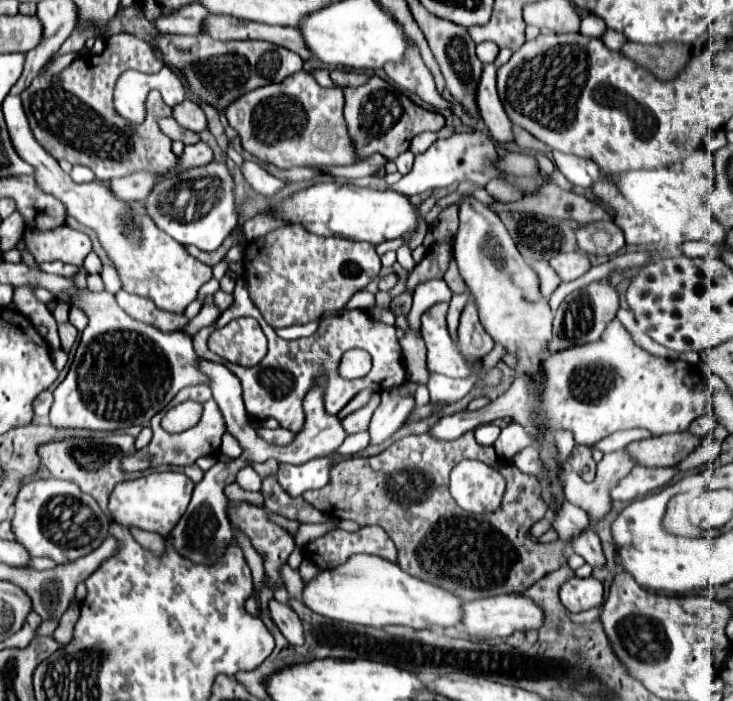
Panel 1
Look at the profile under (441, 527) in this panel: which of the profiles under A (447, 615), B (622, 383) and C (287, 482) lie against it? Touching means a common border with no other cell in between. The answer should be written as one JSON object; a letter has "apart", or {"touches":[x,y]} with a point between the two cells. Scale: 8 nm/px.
{"A":{"touches":[430,582]},"B":{"touches":[448,440]},"C":{"touches":[326,483]}}

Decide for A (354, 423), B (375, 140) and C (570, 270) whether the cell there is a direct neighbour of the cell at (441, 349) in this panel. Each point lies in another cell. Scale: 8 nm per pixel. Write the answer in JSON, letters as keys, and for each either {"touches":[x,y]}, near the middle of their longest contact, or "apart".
{"A":"apart","B":"apart","C":"apart"}

